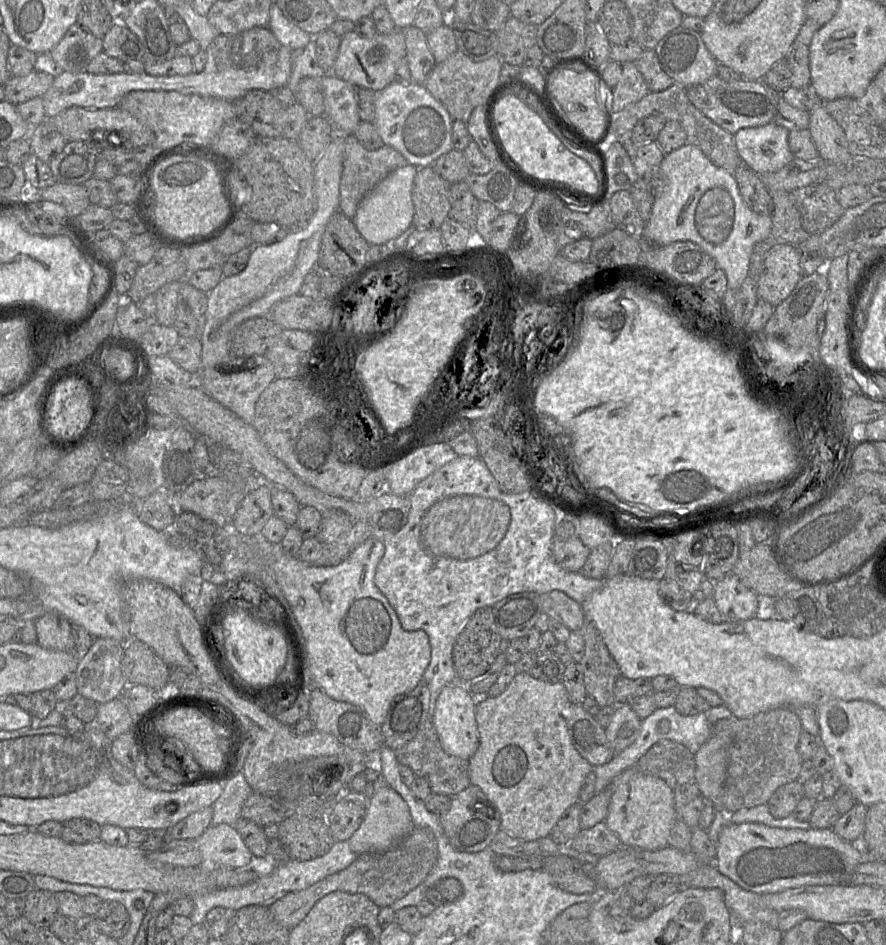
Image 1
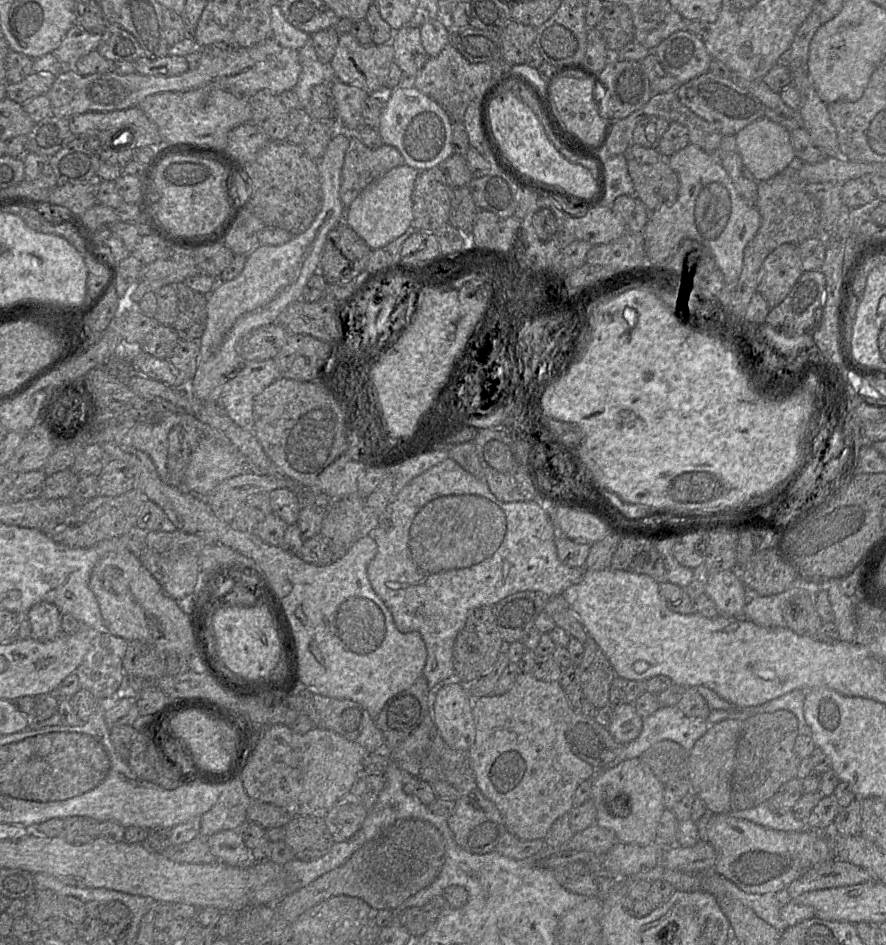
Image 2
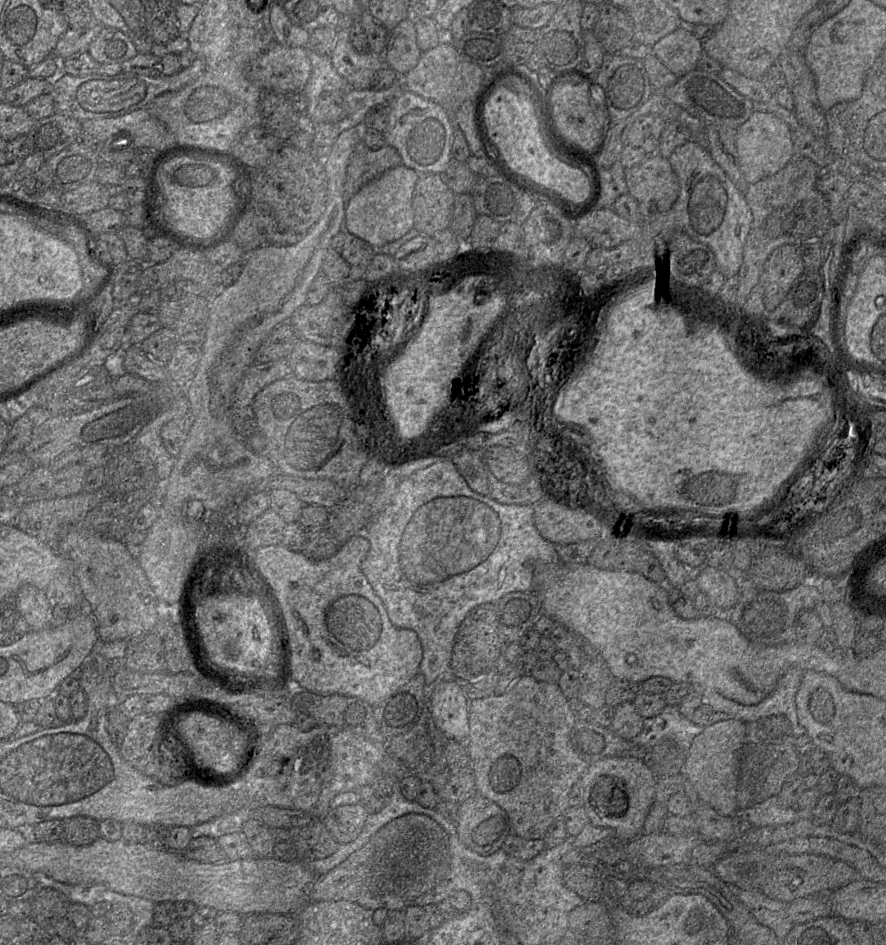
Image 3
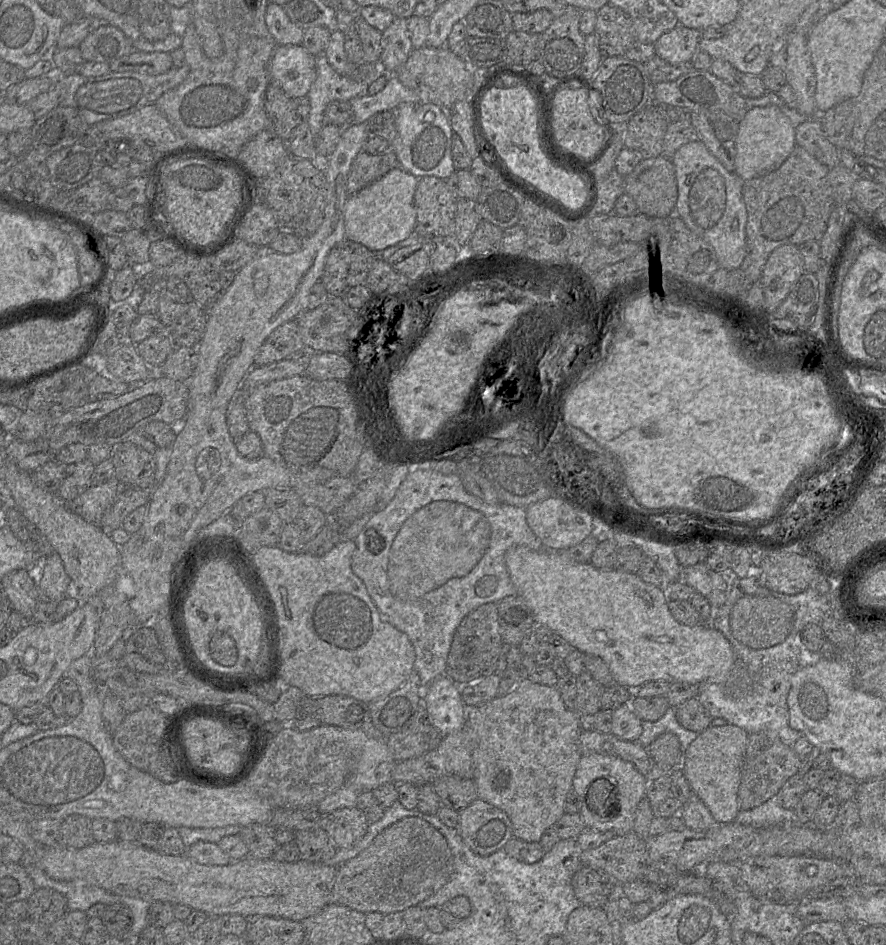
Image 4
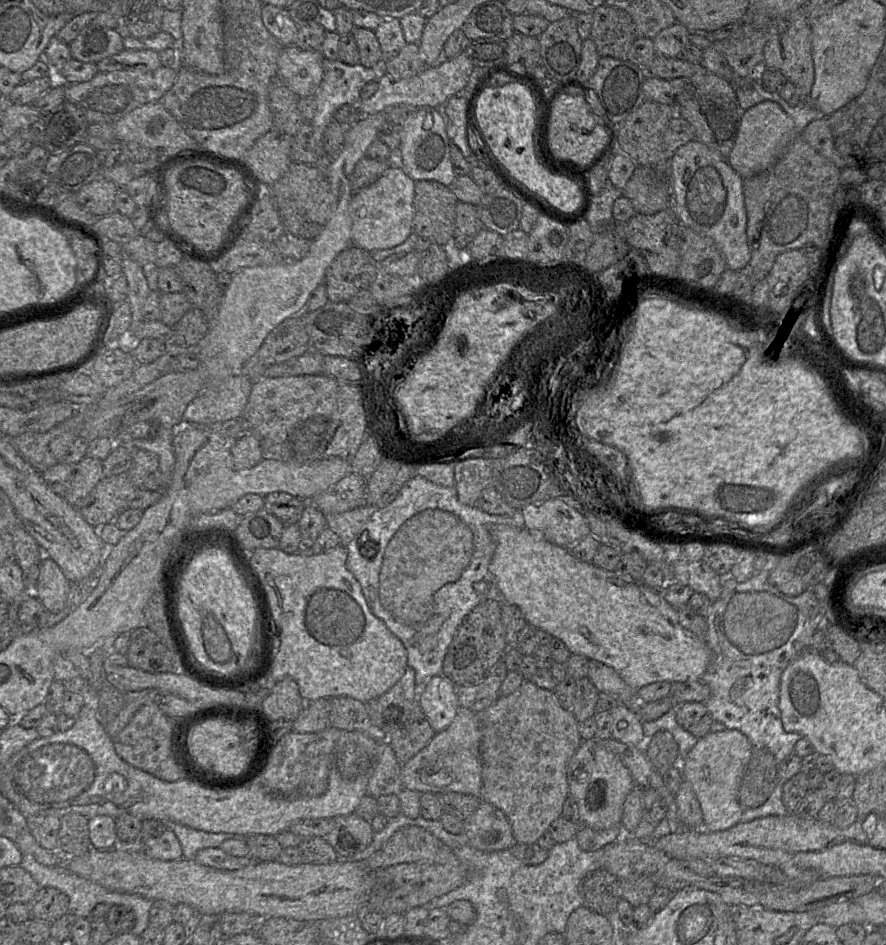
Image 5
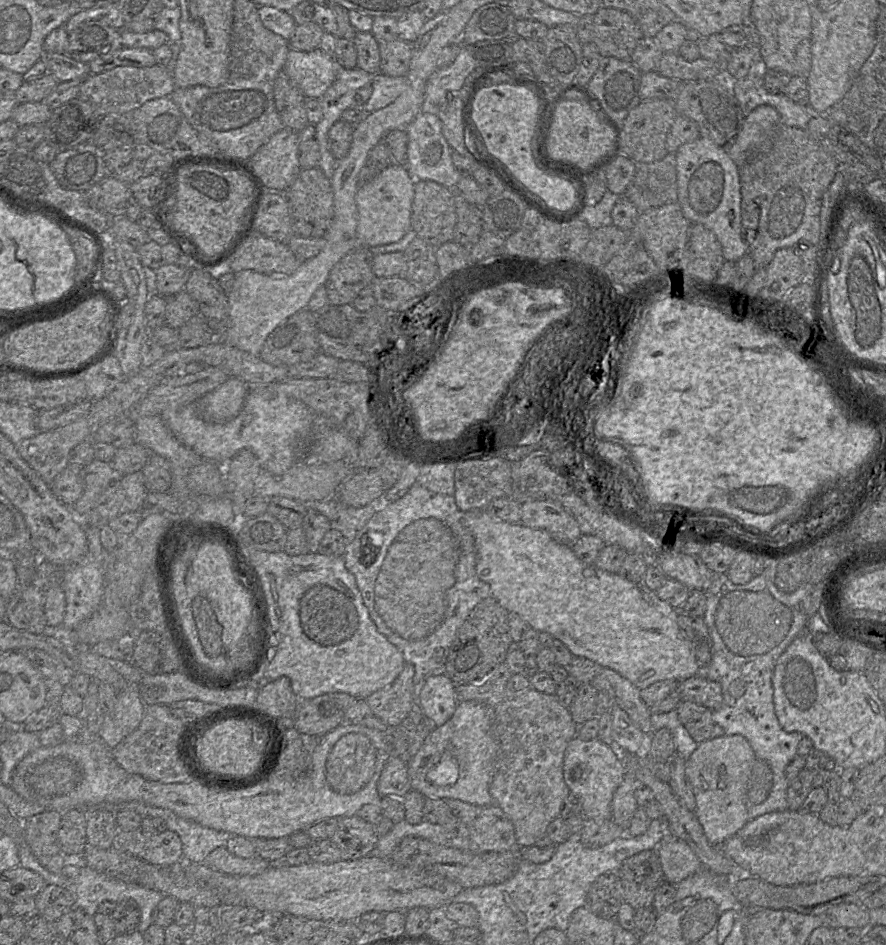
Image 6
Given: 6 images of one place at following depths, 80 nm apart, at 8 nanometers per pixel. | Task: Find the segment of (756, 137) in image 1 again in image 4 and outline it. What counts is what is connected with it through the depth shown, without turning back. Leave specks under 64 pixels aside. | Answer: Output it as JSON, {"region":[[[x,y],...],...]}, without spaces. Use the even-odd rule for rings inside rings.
{"region":[[[775,105],[748,110],[739,124],[736,137],[734,173],[742,181],[748,181],[778,169],[796,146],[795,129]]]}

